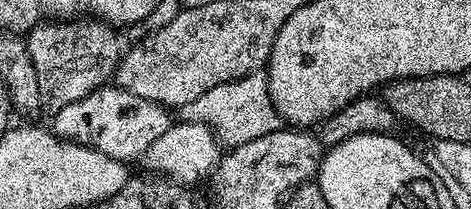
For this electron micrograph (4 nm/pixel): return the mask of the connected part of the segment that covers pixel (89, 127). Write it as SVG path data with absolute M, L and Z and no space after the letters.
M110 83L92 91L81 101L57 108L50 129L60 139L86 144L103 155L126 163L128 159L141 158L150 145L166 133L172 124L172 117L168 114L169 110L163 104L139 97Z

